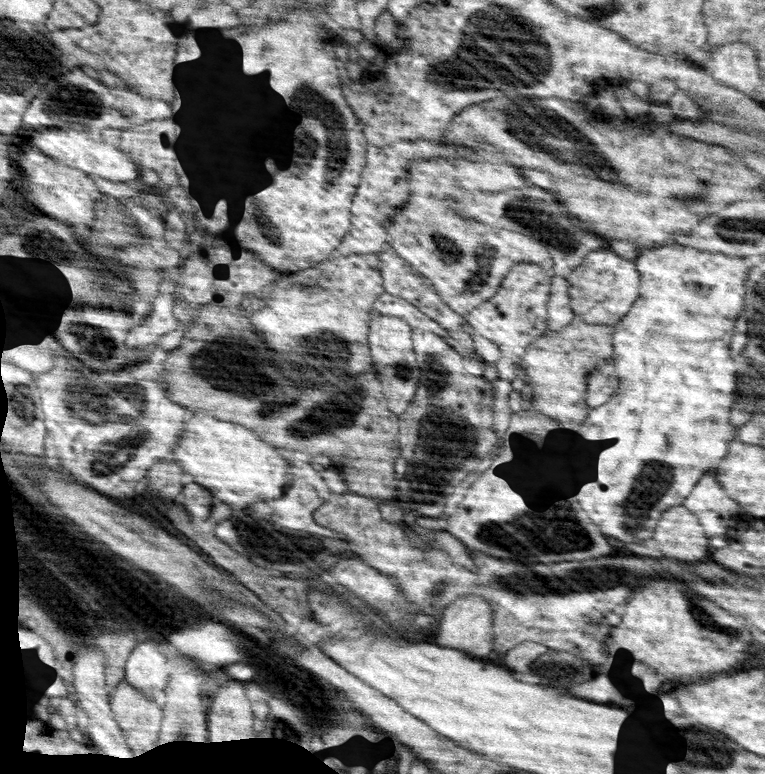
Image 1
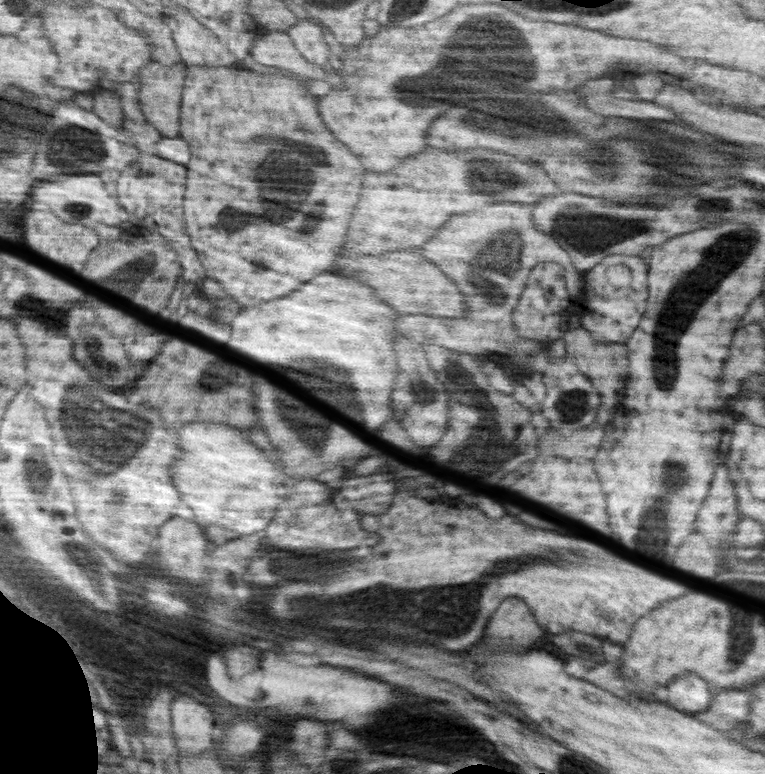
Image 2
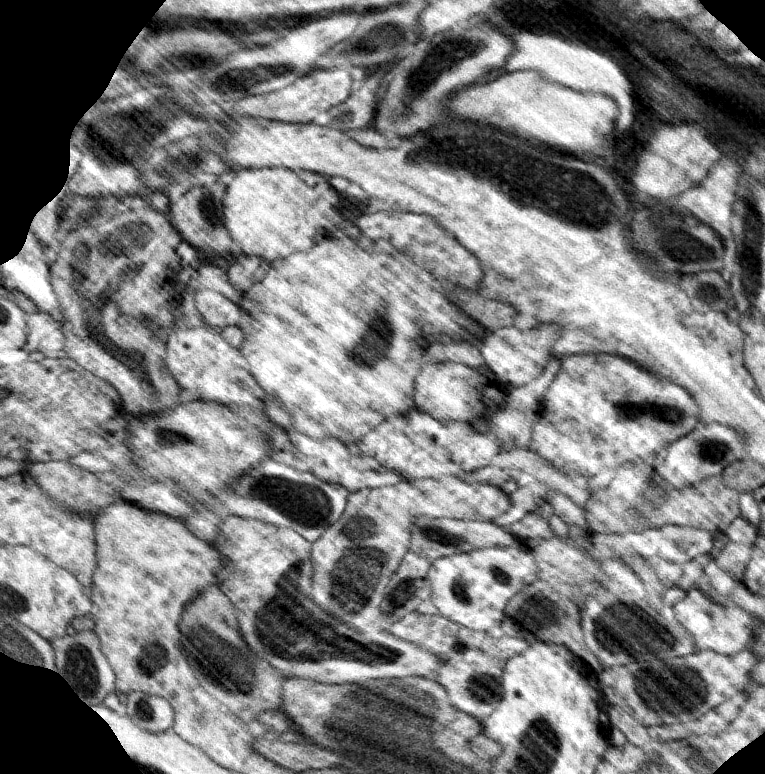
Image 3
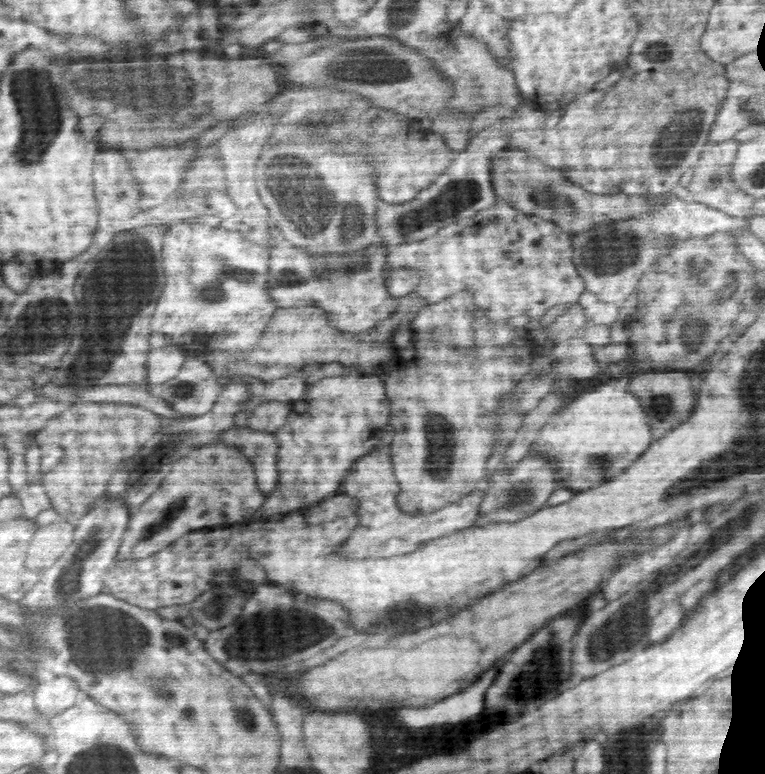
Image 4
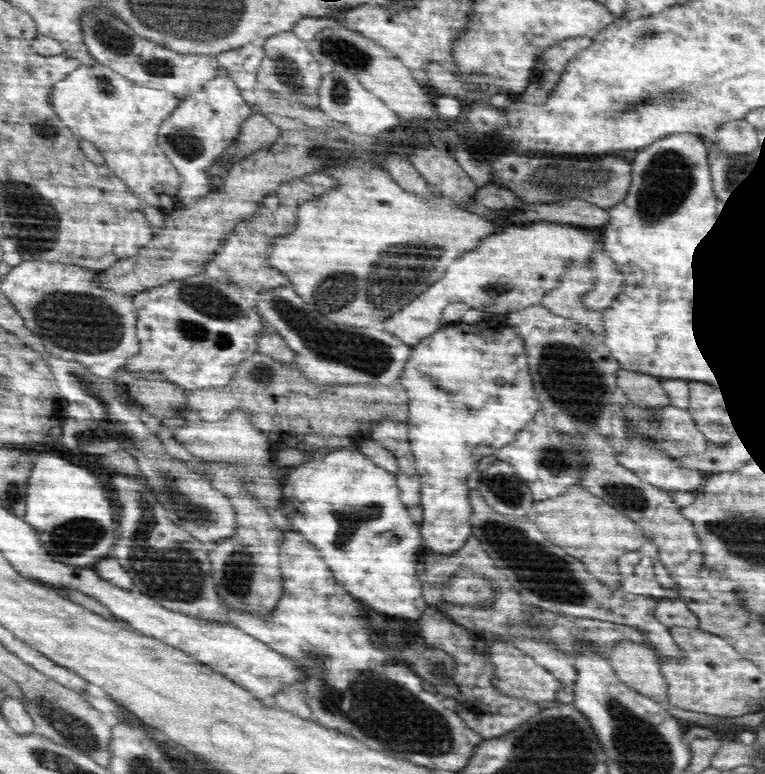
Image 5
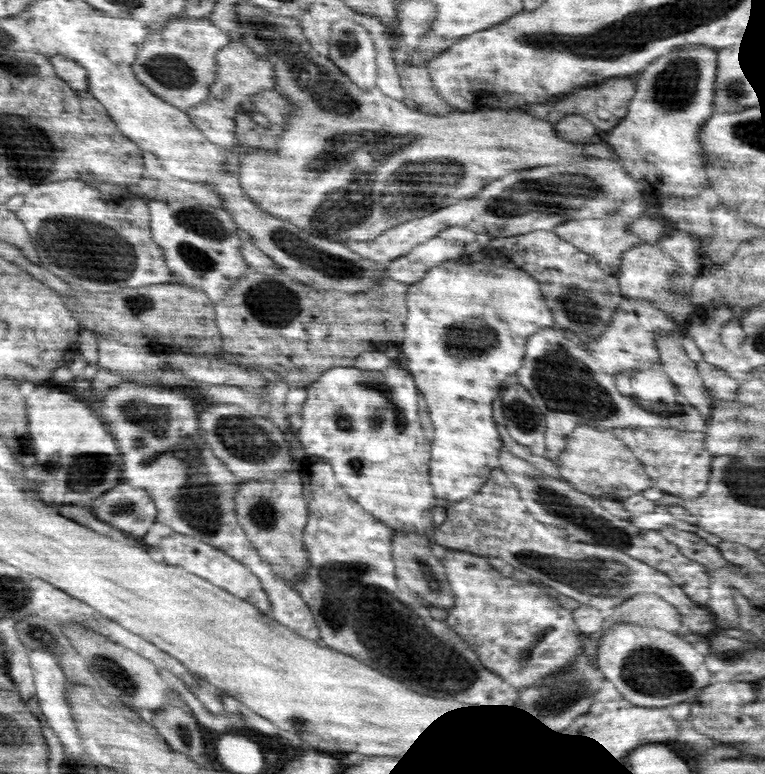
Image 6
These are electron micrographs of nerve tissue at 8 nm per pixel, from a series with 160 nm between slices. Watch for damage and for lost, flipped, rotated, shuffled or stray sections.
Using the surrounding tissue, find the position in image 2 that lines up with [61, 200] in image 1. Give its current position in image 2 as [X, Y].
[82, 254]

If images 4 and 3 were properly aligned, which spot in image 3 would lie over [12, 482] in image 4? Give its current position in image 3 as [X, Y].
[748, 540]

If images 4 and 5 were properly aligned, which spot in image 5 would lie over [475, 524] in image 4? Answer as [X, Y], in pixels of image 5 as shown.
[203, 605]

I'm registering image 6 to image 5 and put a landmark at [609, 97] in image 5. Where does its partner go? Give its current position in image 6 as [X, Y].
[609, 23]

